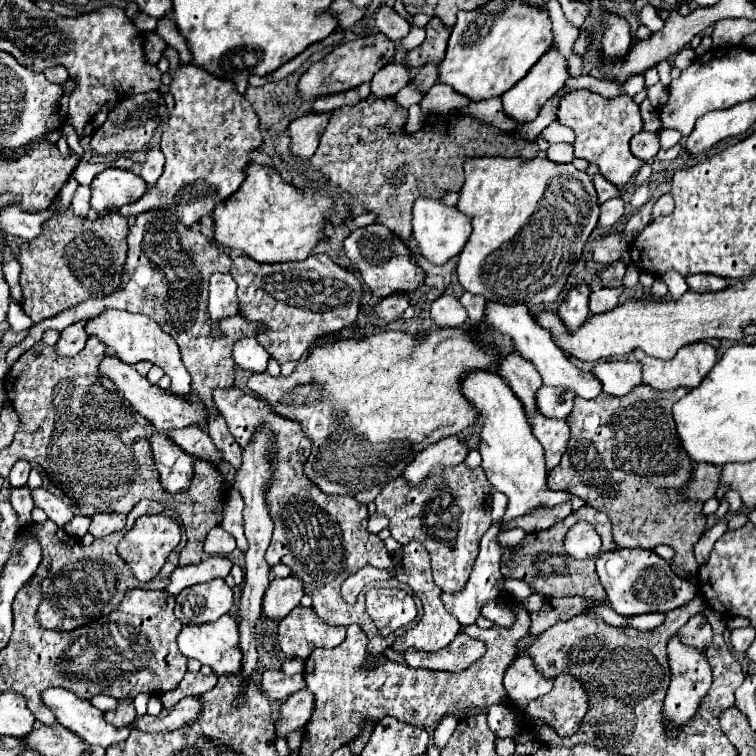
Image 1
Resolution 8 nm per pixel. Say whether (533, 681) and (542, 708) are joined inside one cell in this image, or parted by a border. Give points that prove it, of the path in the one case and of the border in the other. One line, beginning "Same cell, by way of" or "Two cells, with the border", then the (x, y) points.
Two cells, with the border (522, 712), (526, 708), (526, 705), (530, 703), (530, 701), (543, 697), (548, 697), (549, 692), (554, 688), (553, 678)

